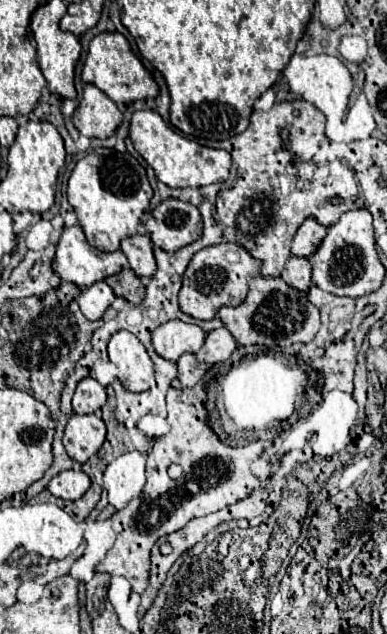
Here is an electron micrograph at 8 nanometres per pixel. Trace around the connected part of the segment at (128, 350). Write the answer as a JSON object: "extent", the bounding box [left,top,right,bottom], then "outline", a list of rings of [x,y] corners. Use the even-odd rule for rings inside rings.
{"extent":[108,330,156,392],"outline":[[[120,330],[110,338],[108,358],[118,366],[118,378],[126,390],[144,392],[156,386],[154,364],[142,342],[132,332]]]}

